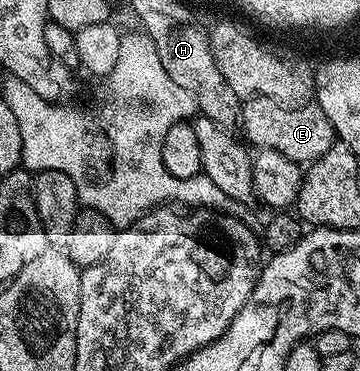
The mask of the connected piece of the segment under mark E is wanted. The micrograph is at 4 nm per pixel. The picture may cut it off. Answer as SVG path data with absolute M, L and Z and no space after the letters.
M255 95L241 104L240 127L241 123L242 131L246 134L245 142L251 148L283 153L299 165L319 159L336 141L332 121L328 121L328 117L324 117L324 113L316 105L285 107L275 99Z

